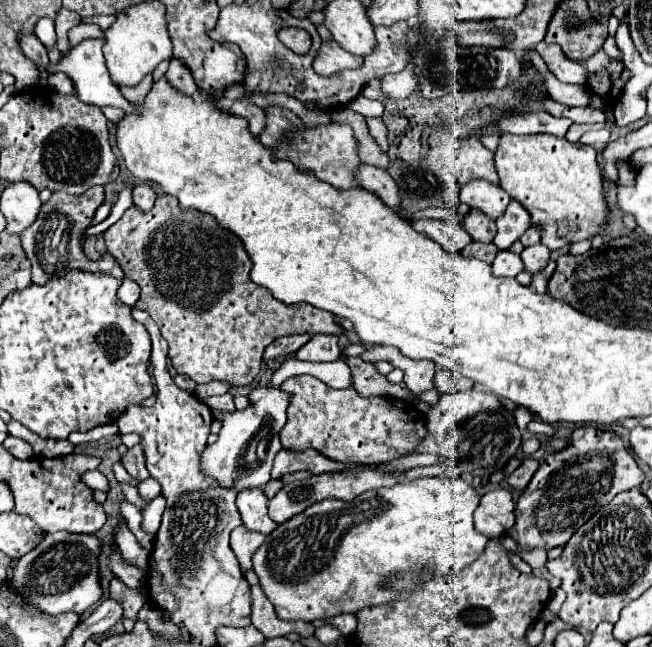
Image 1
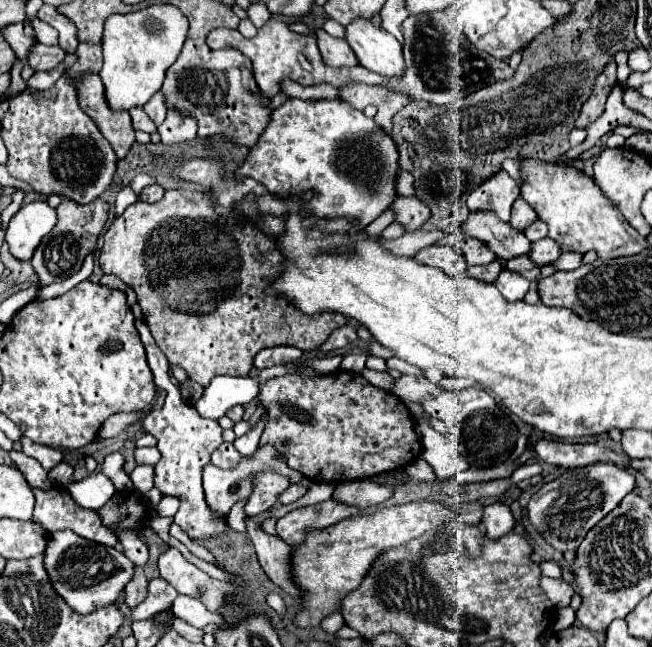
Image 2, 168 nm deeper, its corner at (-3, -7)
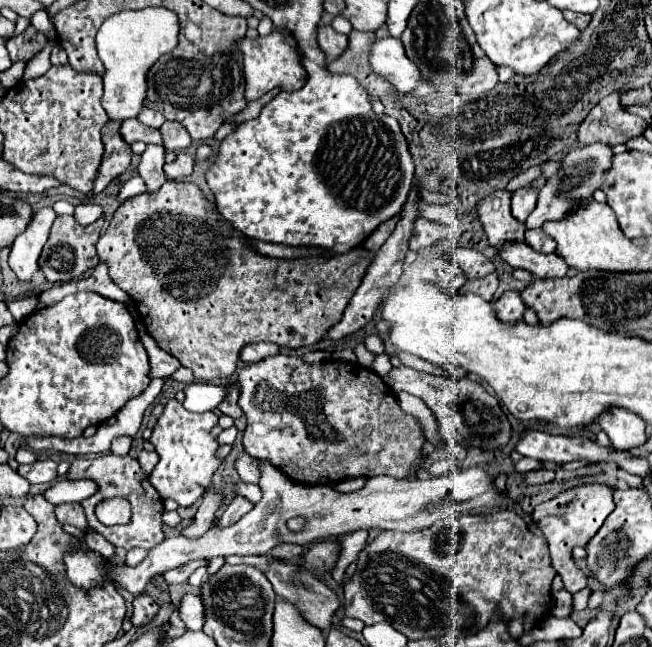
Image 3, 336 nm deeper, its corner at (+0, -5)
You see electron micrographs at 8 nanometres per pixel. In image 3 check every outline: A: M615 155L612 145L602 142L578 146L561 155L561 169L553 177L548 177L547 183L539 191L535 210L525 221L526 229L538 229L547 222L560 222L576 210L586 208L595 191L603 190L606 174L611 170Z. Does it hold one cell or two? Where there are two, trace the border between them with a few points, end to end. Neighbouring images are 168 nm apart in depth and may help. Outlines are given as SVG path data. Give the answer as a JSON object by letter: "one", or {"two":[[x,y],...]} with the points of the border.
{"A":"one"}

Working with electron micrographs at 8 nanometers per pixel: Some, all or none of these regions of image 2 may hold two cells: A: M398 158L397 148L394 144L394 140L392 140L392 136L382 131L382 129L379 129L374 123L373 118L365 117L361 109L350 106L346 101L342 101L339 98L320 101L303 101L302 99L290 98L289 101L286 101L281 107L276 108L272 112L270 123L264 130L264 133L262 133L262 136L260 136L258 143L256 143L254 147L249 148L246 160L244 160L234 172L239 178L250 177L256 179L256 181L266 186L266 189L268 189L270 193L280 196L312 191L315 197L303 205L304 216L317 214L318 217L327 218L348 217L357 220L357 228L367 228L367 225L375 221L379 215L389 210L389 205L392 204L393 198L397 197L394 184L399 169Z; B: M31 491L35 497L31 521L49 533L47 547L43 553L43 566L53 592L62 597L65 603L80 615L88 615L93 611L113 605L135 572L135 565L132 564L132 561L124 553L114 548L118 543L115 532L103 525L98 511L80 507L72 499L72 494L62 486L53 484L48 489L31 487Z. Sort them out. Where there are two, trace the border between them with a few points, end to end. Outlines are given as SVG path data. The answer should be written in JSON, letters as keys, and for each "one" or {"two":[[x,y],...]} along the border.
{"A":"one","B":{"two":[[49,534],[56,530],[69,529],[83,538],[113,547]]}}

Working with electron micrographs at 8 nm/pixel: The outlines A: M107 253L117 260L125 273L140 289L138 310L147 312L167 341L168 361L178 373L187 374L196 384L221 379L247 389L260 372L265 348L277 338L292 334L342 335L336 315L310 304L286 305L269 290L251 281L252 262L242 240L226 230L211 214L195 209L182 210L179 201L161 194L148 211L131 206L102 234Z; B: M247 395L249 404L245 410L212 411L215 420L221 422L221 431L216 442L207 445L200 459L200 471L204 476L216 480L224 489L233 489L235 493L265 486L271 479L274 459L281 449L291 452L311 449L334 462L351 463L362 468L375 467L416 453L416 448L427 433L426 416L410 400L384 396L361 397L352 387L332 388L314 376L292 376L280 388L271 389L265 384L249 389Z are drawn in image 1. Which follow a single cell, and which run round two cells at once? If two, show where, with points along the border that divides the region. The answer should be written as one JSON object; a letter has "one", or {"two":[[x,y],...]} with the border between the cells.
{"A":"one","B":{"two":[[279,388],[290,396],[285,411],[286,421],[279,432],[279,441],[282,448]]}}

